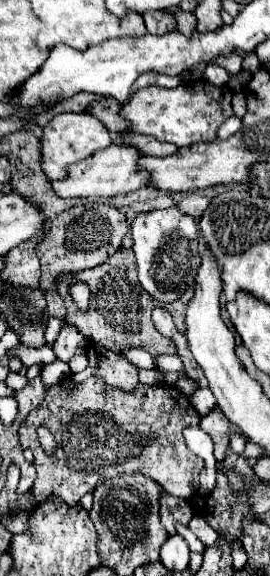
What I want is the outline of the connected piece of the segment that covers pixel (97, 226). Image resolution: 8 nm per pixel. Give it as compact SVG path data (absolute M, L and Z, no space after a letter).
M84 203L80 207L70 207L68 211L62 211L56 219L52 219L44 239L36 245L36 255L42 265L40 289L46 297L48 313L52 317L66 315L64 301L60 301L60 295L56 289L58 277L100 265L108 255L112 255L122 245L122 239L128 235L128 231L130 231L130 225L126 221L126 215L102 203Z

